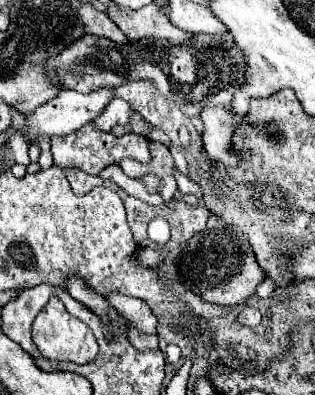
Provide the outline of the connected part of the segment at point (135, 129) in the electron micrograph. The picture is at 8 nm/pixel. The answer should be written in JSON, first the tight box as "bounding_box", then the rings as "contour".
{"bounding_box":[130,112,150,136],"contour":[[[132,112],[130,128],[132,128],[132,134],[136,134],[136,136],[146,136],[150,132],[150,124],[138,112]]]}

